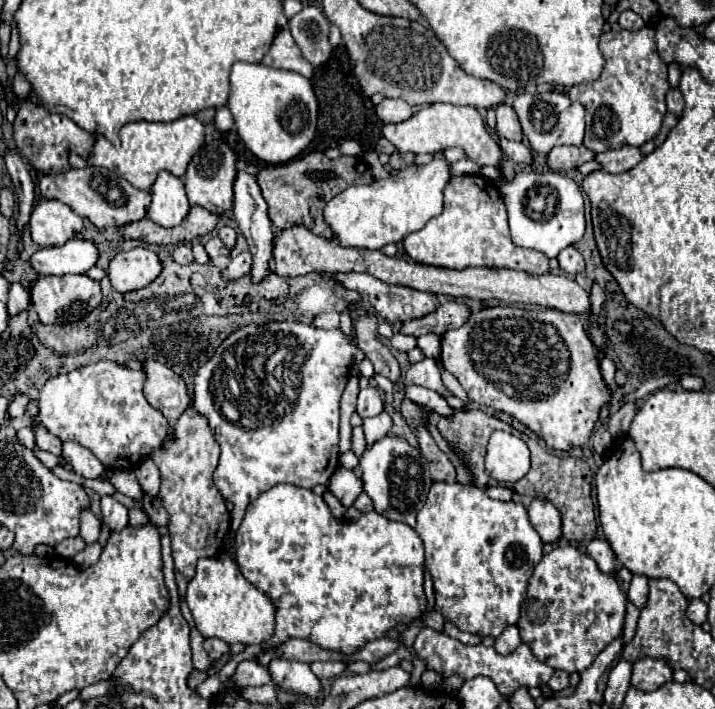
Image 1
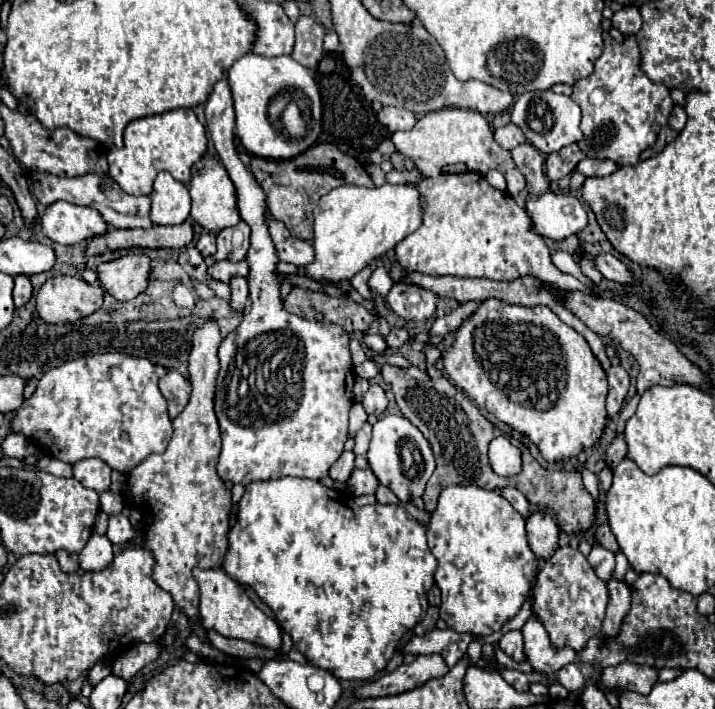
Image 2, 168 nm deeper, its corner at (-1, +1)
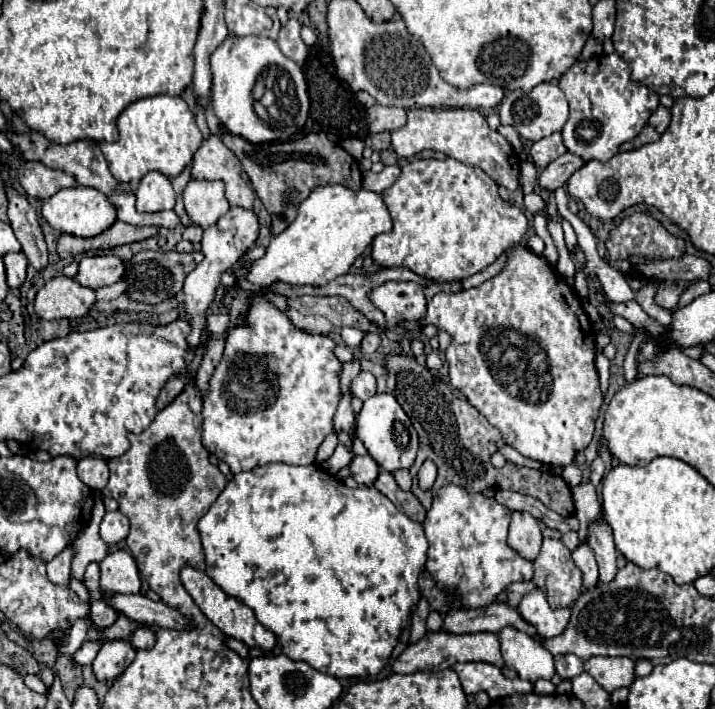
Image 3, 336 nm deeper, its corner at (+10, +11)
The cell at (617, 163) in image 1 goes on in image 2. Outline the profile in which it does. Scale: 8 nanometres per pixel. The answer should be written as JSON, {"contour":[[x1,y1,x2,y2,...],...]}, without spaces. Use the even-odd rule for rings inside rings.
{"contour":[[583,159,575,171,583,173,585,177,603,177,603,175,611,175,613,171,617,171,617,163,611,163,609,159]]}

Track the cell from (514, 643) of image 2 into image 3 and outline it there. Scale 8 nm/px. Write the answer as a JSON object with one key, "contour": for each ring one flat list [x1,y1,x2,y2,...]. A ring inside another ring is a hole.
{"contour":[[502,629,498,633,498,639,506,665,514,669,520,675,520,679,552,679,552,653,544,649,540,643,536,643,532,637,528,637,528,633,518,629]]}

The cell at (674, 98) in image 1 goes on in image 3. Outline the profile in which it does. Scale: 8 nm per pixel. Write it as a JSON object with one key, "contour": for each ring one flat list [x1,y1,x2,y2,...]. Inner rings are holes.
{"contour":[[660,105,660,107,652,113,652,117,650,117,648,123,650,123,658,133,664,133,664,131,668,129,668,125,670,125,670,111]]}

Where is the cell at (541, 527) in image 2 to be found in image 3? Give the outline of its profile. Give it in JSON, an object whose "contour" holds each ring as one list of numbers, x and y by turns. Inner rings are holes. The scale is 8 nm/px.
{"contour":[[512,513,508,545,516,549,524,559,534,561,540,553,542,545,542,529,540,521,530,513]]}

